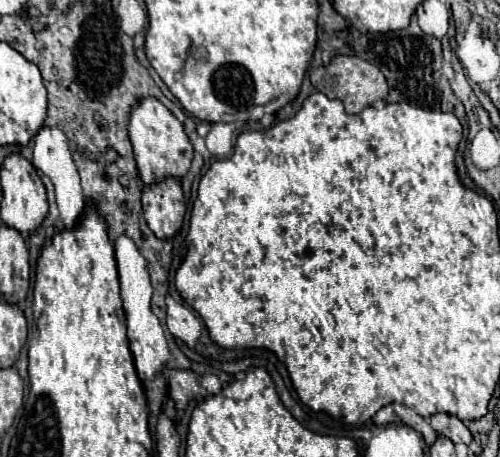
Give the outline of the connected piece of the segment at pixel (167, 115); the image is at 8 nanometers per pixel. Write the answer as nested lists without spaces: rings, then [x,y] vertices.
[[[144,97],[132,107],[128,137],[130,137],[132,149],[134,149],[134,159],[136,159],[140,177],[146,185],[156,183],[164,177],[182,179],[186,175],[186,171],[190,169],[192,143],[186,137],[182,123],[156,97]]]

